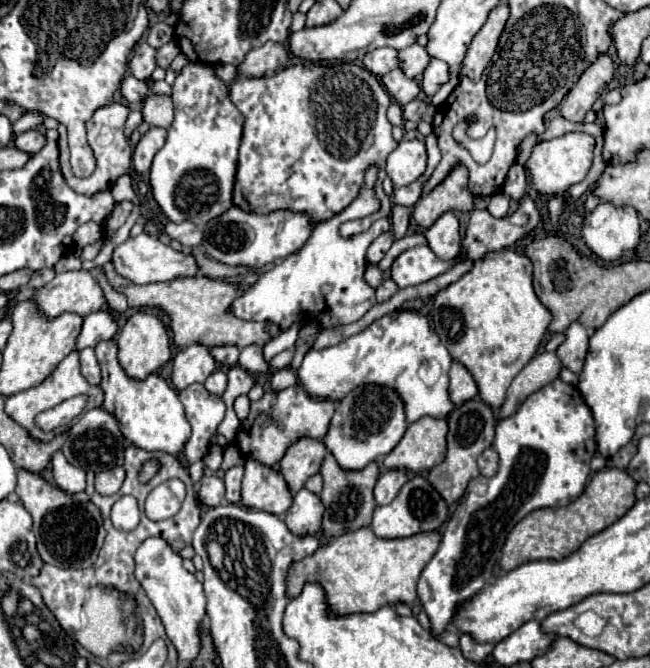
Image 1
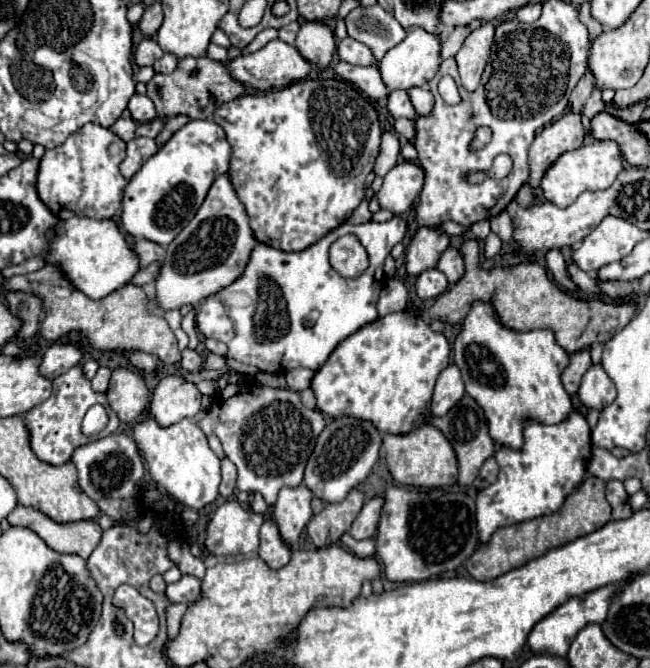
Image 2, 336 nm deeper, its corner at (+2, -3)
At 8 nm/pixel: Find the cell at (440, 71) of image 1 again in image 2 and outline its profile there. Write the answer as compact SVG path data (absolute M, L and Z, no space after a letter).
M413 87L409 91L409 97L411 97L411 103L413 103L417 115L421 115L421 117L429 117L431 115L431 111L433 111L433 95L431 95L429 89Z

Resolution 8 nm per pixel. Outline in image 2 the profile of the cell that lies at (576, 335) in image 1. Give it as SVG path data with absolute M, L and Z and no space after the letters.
M593 365L581 379L579 387L579 399L585 407L601 411L603 407L611 405L617 397L615 383L609 379L609 375L603 371L601 365Z

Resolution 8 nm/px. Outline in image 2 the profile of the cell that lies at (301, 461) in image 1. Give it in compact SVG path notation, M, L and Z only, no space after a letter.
M299 485L295 489L285 487L279 493L279 499L273 507L273 521L279 527L279 535L285 541L287 547L299 549L299 539L303 529L307 527L309 519L313 517L311 513L311 491L307 487Z

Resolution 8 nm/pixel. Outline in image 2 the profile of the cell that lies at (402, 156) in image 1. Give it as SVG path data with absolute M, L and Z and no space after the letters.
M399 161L383 179L383 185L377 193L381 209L389 209L395 215L405 213L425 183L425 173L417 163Z

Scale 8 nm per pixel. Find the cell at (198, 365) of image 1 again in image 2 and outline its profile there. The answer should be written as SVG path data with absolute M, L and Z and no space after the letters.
M163 377L151 399L151 417L159 427L171 427L181 419L193 419L201 409L201 393L183 377Z

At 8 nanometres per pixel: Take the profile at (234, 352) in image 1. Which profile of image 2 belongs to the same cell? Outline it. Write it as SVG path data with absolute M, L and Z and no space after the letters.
M183 349L181 351L181 359L179 359L179 367L183 371L199 371L203 365L203 357L197 351L191 349Z

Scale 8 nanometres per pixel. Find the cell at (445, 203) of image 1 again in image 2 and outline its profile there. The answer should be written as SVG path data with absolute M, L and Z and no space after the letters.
M421 227L407 249L407 275L417 277L423 271L433 269L447 247L449 237L445 233L439 233L433 227Z

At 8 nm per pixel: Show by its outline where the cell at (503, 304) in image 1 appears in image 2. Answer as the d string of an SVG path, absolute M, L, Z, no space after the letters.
M473 303L455 339L453 351L465 391L485 409L489 435L495 443L519 451L523 447L525 419L535 419L541 425L557 425L571 415L571 395L561 383L561 373L569 365L569 355L555 343L553 331L515 333L499 323L489 303Z

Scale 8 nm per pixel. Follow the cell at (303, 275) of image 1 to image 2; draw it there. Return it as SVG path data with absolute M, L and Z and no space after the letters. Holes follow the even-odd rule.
M393 217L387 223L343 223L315 245L297 253L285 253L257 243L241 277L215 293L227 309L227 317L235 323L233 337L227 341L227 357L255 365L271 375L295 367L317 371L343 339L379 317L375 305L385 281L383 261L391 249L401 243L403 235L405 221ZM347 233L353 233L369 255L369 267L355 279L341 277L329 265L327 257L331 243Z

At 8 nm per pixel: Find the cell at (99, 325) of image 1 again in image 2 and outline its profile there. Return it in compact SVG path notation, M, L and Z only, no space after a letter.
M53 343L43 353L43 359L41 359L41 365L39 365L39 373L45 379L55 379L63 371L69 371L73 365L77 365L79 359L81 359L81 349L77 345Z

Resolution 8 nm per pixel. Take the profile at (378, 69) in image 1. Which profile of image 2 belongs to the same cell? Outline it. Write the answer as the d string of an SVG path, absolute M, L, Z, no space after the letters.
M345 37L337 43L337 53L339 53L339 59L345 61L345 63L351 63L351 65L375 65L377 67L377 61L375 57L371 55L371 51L367 51L367 47L363 47L363 43L351 39L351 37Z

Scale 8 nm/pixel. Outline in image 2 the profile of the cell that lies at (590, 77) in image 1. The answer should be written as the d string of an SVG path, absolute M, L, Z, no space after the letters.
M567 113L555 123L543 127L529 149L529 185L535 189L541 185L545 171L565 153L583 145L585 127L581 125L579 113Z

